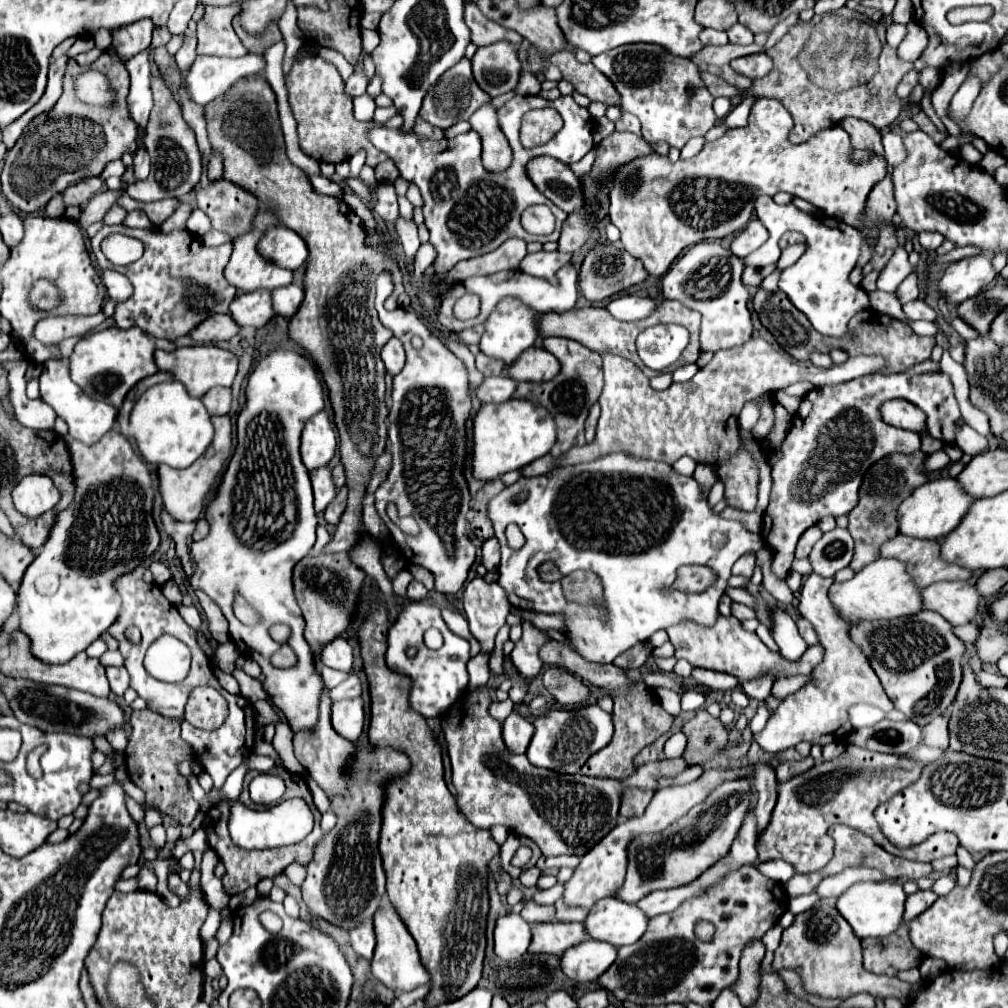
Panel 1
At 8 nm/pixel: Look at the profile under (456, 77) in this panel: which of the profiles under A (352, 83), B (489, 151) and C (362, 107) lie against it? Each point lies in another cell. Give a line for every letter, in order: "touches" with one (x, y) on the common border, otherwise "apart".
A: apart
B: touches (477, 109)
C: apart

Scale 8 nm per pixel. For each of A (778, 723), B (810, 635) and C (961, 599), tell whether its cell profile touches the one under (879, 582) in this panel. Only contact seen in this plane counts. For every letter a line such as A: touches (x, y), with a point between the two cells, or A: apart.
A: touches (834, 606)
B: apart
C: touches (922, 598)

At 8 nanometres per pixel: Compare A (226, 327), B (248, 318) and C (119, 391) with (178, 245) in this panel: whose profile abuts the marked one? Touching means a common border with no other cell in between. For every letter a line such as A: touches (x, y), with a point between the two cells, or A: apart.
A: touches (206, 317)
B: touches (230, 303)
C: touches (143, 331)

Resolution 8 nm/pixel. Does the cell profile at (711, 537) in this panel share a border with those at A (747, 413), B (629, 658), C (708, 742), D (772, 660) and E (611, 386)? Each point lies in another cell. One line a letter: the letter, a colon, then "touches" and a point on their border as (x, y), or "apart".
A: apart
B: touches (629, 648)
C: apart
D: touches (694, 621)
E: touches (600, 457)

